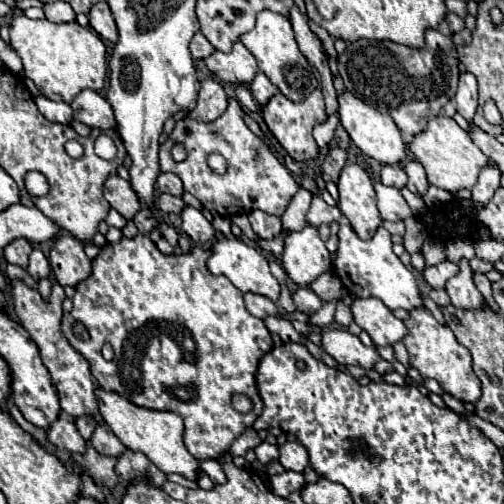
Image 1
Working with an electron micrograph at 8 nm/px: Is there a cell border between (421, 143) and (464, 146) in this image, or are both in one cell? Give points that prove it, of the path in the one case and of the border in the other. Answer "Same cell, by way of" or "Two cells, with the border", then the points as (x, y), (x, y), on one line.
Same cell, by way of (443, 149)

